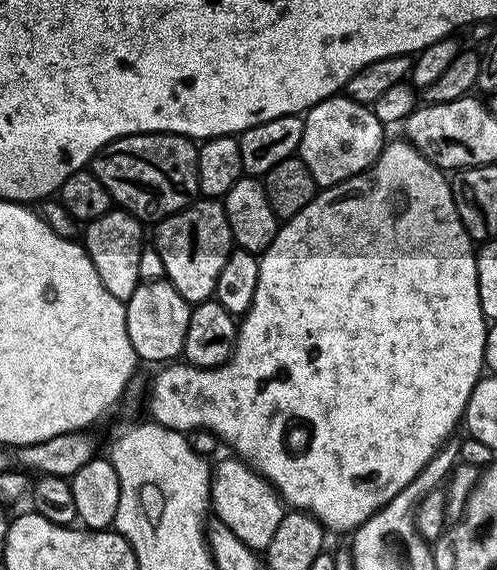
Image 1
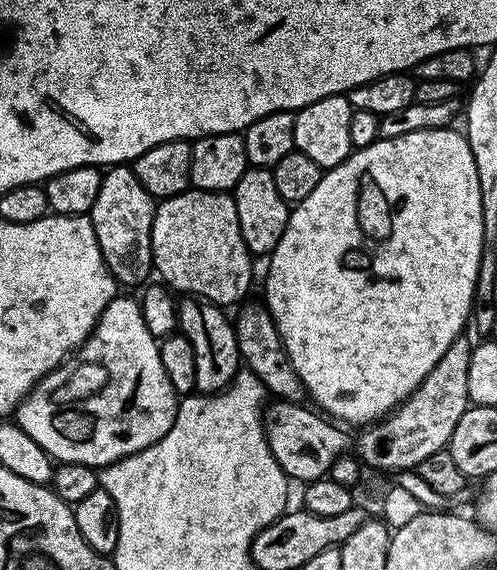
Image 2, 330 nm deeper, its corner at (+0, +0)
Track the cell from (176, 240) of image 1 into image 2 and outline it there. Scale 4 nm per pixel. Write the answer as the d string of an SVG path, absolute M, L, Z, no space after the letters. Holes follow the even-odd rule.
M189 190L157 203L152 227L152 267L173 293L199 296L221 306L239 305L252 284L252 263L254 257L238 226L236 201L229 193Z

